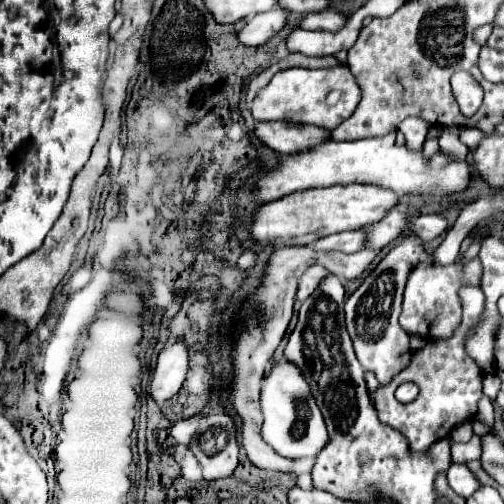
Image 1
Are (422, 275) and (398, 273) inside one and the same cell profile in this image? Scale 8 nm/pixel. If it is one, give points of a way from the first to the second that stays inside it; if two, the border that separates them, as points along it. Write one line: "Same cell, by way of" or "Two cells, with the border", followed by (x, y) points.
Two cells, with the border (410, 334), (399, 323), (404, 290), (416, 264), (421, 264), (426, 258)

